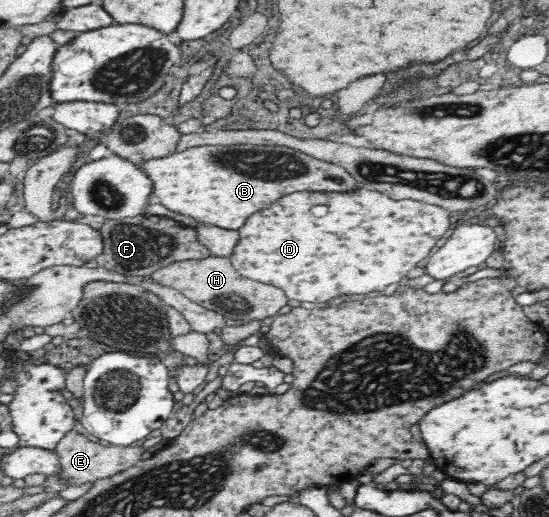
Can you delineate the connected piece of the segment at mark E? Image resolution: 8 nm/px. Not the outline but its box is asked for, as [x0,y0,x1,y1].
[43,427,143,493]

